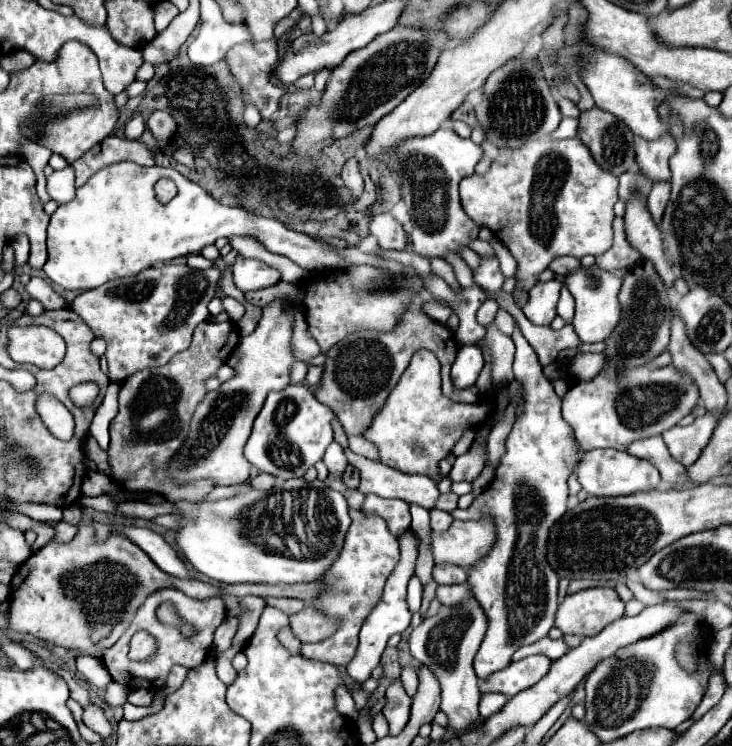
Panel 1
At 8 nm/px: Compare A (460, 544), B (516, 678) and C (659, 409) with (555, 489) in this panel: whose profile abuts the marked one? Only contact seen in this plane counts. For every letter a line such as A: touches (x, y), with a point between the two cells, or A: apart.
A: touches (492, 542)
B: touches (496, 672)
C: touches (567, 423)

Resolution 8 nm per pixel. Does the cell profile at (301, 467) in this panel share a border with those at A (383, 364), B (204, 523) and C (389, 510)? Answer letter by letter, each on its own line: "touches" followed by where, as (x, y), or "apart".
A: touches (323, 403)
B: touches (293, 477)
C: apart

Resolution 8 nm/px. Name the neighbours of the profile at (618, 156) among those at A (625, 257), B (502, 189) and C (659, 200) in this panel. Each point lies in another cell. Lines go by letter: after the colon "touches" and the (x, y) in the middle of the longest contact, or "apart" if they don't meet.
A: apart
B: touches (594, 158)
C: apart

